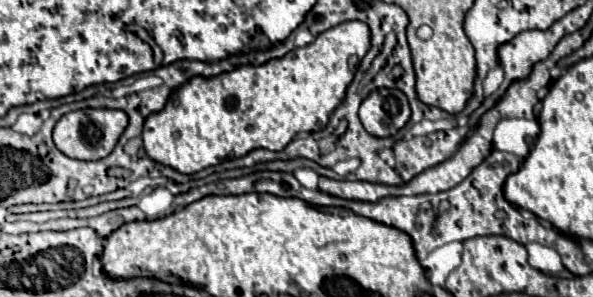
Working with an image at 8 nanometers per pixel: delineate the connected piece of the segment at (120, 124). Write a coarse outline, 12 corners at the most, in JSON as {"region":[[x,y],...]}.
{"region":[[122,110],[64,114],[54,144],[74,160],[106,158],[128,126]]}

